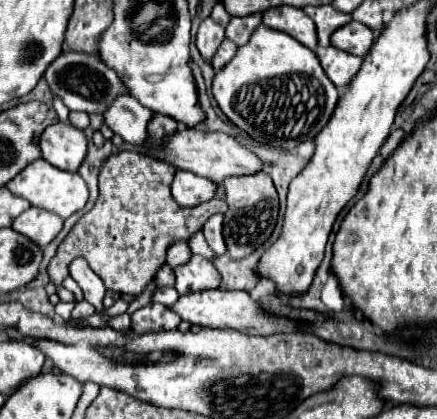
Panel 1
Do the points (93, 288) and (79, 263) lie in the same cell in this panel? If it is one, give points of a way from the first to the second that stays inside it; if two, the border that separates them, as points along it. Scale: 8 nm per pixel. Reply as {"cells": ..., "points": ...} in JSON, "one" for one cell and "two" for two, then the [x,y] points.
{"cells":"one","points":[[84,279]]}

